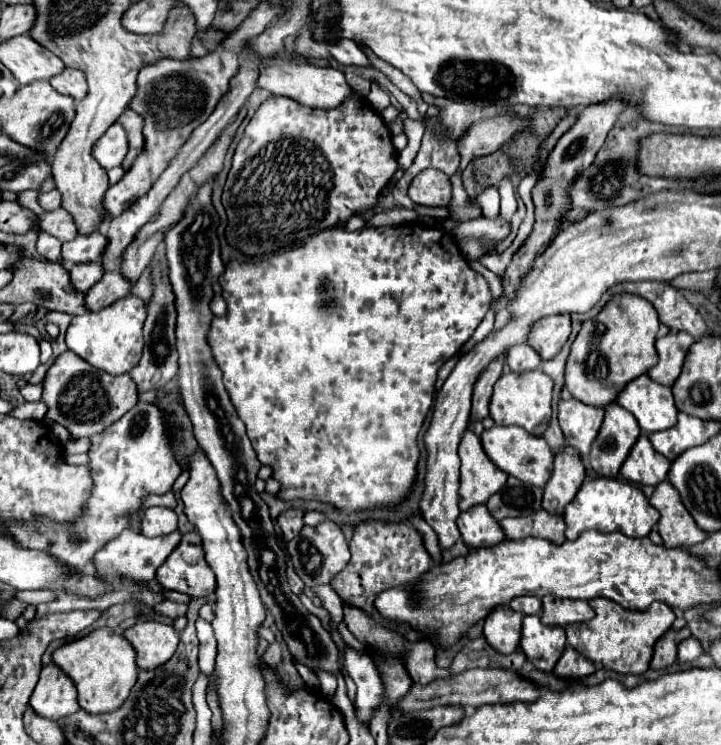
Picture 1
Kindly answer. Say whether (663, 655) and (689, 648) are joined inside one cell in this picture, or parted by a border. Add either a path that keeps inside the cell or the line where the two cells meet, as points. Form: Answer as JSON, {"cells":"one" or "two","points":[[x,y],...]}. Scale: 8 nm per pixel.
{"cells":"two","points":[[677,661],[678,645],[684,639],[687,639],[691,636]]}

